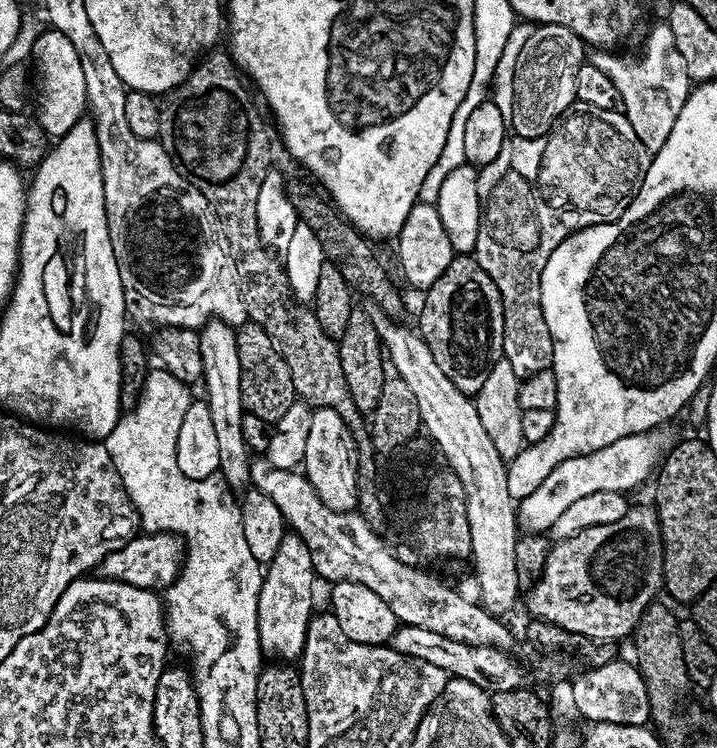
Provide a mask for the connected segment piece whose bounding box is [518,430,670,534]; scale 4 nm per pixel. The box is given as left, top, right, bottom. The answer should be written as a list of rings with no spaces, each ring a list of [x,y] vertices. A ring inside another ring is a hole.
[[[653,430],[650,432],[639,432],[626,438],[618,438],[618,442],[610,442],[610,446],[602,446],[602,450],[594,450],[590,454],[582,454],[574,458],[566,458],[534,490],[534,494],[524,496],[518,504],[518,524],[521,529],[525,528],[528,534],[544,534],[558,522],[559,516],[565,512],[573,502],[579,502],[581,498],[586,498],[586,494],[598,494],[598,490],[614,490],[625,494],[631,493],[631,488],[636,488],[648,475],[651,477],[657,471],[658,465],[663,461],[670,448],[670,440],[663,436],[663,431]]]

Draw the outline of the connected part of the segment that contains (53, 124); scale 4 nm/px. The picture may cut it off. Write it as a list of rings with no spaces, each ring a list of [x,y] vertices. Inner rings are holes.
[[[45,27],[39,33],[30,53],[30,60],[40,67],[40,76],[44,81],[39,81],[40,108],[38,113],[41,128],[49,137],[59,138],[70,130],[85,115],[88,99],[86,98],[86,74],[82,74],[82,62],[78,62],[78,53],[66,34],[62,34],[57,28]],[[61,76],[60,81],[56,79]]]

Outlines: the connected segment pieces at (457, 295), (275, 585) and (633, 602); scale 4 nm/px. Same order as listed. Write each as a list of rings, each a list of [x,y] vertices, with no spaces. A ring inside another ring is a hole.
[[[472,254],[453,255],[450,266],[442,270],[442,278],[426,289],[424,309],[420,312],[418,331],[424,337],[434,362],[442,366],[442,374],[467,396],[475,397],[498,357],[504,351],[503,297],[498,286],[486,274]]]
[[[285,534],[278,542],[278,552],[263,569],[264,581],[258,594],[258,634],[260,647],[272,658],[292,662],[304,653],[308,624],[314,615],[312,583],[318,580],[313,571],[310,550],[298,535]]]
[[[629,507],[628,513],[618,520],[618,522],[610,522],[606,526],[590,526],[586,530],[582,530],[578,534],[574,534],[565,540],[555,541],[551,545],[548,557],[546,558],[546,566],[539,580],[532,585],[528,596],[528,616],[545,620],[554,626],[566,630],[573,637],[585,636],[586,639],[592,640],[588,642],[620,642],[623,636],[631,637],[636,630],[636,624],[642,618],[642,614],[657,599],[656,595],[661,595],[664,586],[664,543],[662,542],[662,534],[660,533],[660,519],[656,513],[655,507],[636,508]]]

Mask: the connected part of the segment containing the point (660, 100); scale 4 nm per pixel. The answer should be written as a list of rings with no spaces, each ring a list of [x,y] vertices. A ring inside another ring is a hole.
[[[660,22],[649,30],[644,40],[644,53],[637,60],[616,54],[612,50],[592,50],[587,53],[586,60],[598,66],[598,70],[618,86],[624,119],[636,126],[643,120],[676,120],[690,91],[690,77],[682,54],[678,54],[674,30],[670,30],[667,22]]]

